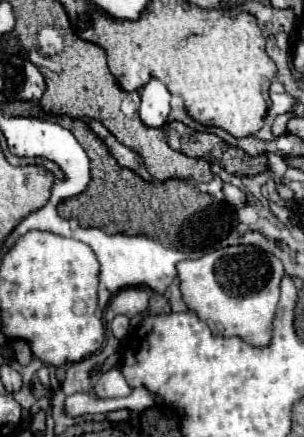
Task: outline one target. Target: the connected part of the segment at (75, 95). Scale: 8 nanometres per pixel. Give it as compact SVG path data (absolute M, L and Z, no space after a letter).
M70 28L60 30L66 36L66 50L58 54L62 72L56 76L46 76L46 92L40 100L44 112L48 114L66 114L72 118L86 116L88 120L100 120L118 142L132 148L136 154L144 158L146 170L154 180L170 180L170 178L184 178L184 180L198 180L198 182L210 182L214 178L210 170L210 162L202 158L190 158L182 152L176 152L168 146L164 132L160 128L148 128L142 124L138 114L132 116L122 114L122 100L132 98L130 92L122 90L116 80L112 78L108 66L106 66L106 52L86 40L80 40Z

